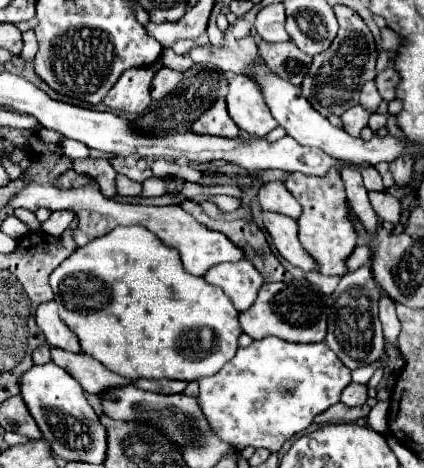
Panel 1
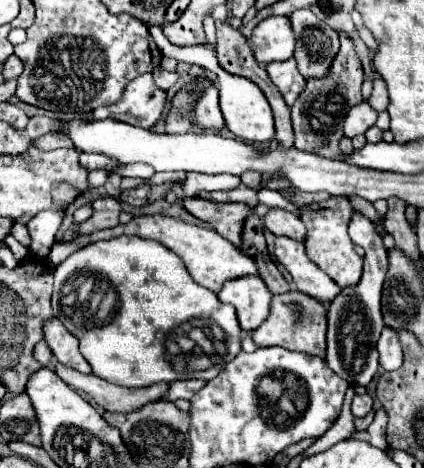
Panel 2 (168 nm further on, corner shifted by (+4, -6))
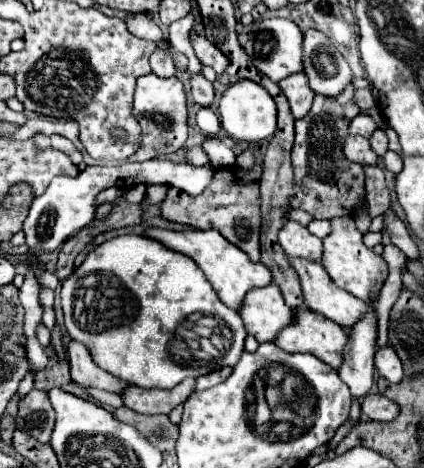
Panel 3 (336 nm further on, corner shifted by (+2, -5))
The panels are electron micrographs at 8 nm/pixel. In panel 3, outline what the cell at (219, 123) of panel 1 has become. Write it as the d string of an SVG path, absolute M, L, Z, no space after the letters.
M204 75L192 77L192 97L200 107L210 107L214 103L214 85Z

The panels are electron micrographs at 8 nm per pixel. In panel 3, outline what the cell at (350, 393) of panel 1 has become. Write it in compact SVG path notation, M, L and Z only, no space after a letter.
M366 395L362 399L362 413L372 421L392 421L398 415L398 405L382 395Z

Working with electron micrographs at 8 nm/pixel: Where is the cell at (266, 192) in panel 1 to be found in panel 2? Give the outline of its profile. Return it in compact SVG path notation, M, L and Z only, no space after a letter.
M270 210L264 216L264 224L266 224L266 228L274 236L294 238L298 242L304 242L304 238L306 238L306 228L304 228L302 220L298 216L294 216L292 212L286 212L286 210Z

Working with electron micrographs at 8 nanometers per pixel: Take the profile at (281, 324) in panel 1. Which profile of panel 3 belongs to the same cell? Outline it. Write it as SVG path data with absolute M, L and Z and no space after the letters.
M306 307L294 309L294 321L278 331L274 343L288 353L312 353L330 367L338 369L342 361L342 349L346 343L346 331Z

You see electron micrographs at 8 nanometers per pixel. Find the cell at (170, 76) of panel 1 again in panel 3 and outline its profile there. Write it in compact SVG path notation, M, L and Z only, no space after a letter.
M156 49L150 57L150 65L152 65L152 73L158 77L174 77L176 75L176 67L174 67L170 51Z

